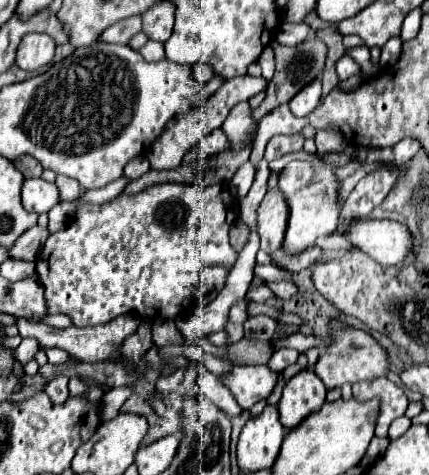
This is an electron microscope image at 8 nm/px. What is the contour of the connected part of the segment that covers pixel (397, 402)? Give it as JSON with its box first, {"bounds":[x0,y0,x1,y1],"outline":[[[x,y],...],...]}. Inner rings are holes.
{"bounds":[353,376,407,438],"outline":[[[385,376],[375,378],[371,382],[357,382],[353,386],[353,396],[357,400],[369,400],[371,396],[381,398],[381,416],[379,416],[377,428],[375,428],[375,436],[379,436],[379,438],[387,438],[387,430],[389,430],[391,422],[395,418],[403,416],[407,410],[405,392],[399,386],[395,386],[393,382],[389,382]]]}

